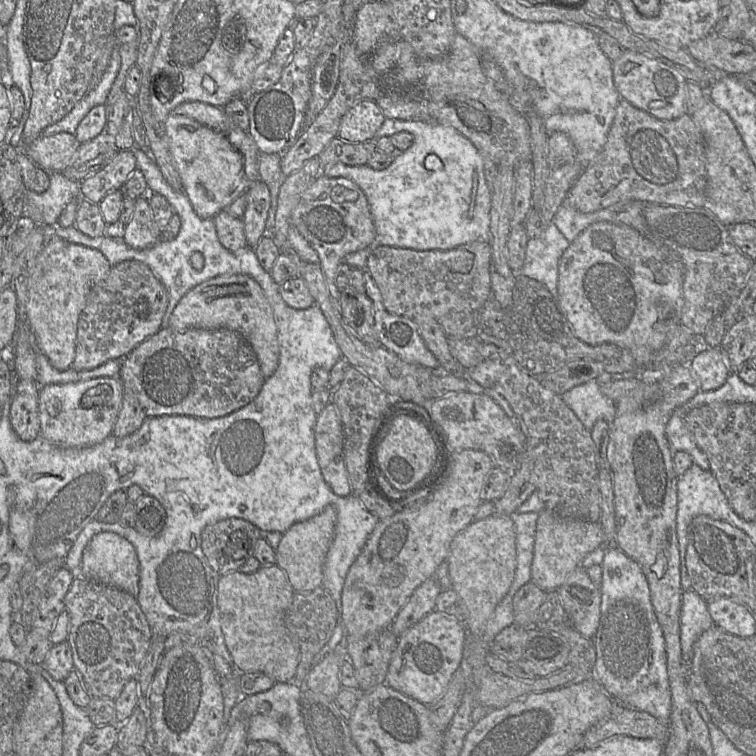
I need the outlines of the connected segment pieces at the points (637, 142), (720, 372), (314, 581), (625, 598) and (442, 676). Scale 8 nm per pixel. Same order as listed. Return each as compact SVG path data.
M620 99L607 141L598 156L571 187L566 202L582 213L602 210L618 202L639 200L677 207L703 207L706 200L706 151L699 128L688 113L673 120L660 120Z
M700 347L687 364L696 378L701 391L713 391L720 388L733 371L720 349Z
M328 505L318 515L293 524L282 535L275 550L276 565L284 571L295 592L311 592L322 586L323 565L333 541L336 523L336 508Z
M605 545L601 563L600 620L593 637L595 679L623 707L647 712L667 724L672 696L667 672L665 639L656 618L647 579L640 566L616 545Z
M436 609L405 631L397 640L397 648L389 663L386 684L421 704L432 705L446 691L453 674L459 669L467 636L465 626Z

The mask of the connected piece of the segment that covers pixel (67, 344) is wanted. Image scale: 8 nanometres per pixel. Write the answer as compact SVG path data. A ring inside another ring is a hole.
M53 236L38 254L28 282L27 325L36 338L38 348L55 369L65 371L71 368L75 358L80 313L86 306L91 289L107 277L111 267L100 251L70 243L58 236Z

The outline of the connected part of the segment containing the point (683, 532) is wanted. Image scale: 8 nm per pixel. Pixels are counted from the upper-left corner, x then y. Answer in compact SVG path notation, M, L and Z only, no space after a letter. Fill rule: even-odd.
M693 464L683 475L677 478L677 517L676 532L678 539L680 555L680 578L683 592L692 590L691 580L688 576L686 567L686 549L687 549L687 529L690 522L699 515L706 515L712 519L722 520L736 528L745 525L743 522L749 522L738 516L729 505L724 493L710 470L706 471Z

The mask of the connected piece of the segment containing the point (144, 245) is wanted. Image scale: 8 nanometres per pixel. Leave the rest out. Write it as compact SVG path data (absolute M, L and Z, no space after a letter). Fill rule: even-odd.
M150 192L135 200L130 222L125 226L123 241L132 249L144 250L160 241L161 231L157 228L149 205Z

